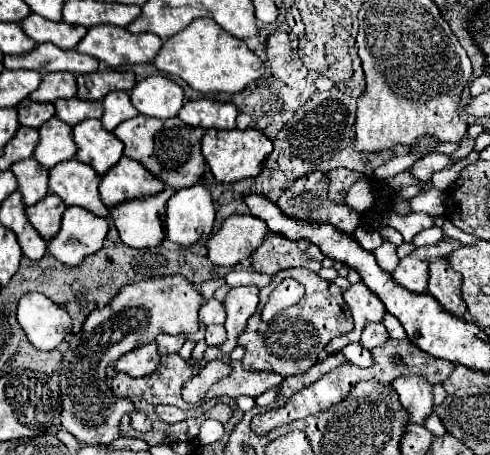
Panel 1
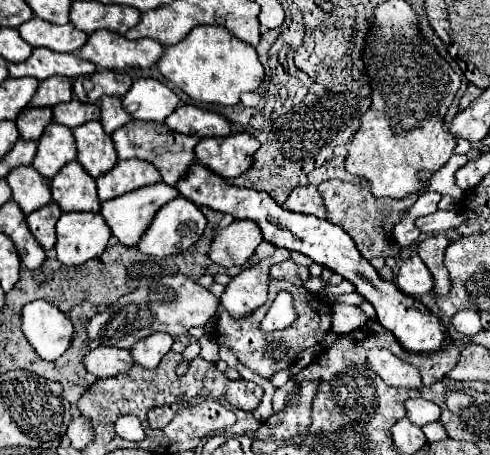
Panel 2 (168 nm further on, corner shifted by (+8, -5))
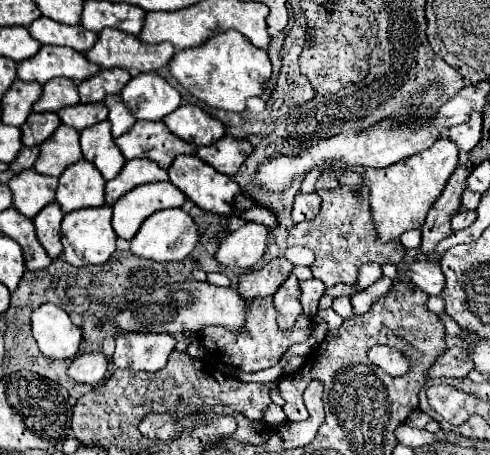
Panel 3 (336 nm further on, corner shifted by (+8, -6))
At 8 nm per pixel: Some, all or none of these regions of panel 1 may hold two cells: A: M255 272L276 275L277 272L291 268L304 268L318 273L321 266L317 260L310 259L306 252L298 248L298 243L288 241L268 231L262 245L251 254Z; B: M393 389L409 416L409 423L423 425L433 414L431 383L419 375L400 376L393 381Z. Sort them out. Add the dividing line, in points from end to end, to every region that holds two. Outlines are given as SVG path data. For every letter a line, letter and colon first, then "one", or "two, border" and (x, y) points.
A: one
B: one

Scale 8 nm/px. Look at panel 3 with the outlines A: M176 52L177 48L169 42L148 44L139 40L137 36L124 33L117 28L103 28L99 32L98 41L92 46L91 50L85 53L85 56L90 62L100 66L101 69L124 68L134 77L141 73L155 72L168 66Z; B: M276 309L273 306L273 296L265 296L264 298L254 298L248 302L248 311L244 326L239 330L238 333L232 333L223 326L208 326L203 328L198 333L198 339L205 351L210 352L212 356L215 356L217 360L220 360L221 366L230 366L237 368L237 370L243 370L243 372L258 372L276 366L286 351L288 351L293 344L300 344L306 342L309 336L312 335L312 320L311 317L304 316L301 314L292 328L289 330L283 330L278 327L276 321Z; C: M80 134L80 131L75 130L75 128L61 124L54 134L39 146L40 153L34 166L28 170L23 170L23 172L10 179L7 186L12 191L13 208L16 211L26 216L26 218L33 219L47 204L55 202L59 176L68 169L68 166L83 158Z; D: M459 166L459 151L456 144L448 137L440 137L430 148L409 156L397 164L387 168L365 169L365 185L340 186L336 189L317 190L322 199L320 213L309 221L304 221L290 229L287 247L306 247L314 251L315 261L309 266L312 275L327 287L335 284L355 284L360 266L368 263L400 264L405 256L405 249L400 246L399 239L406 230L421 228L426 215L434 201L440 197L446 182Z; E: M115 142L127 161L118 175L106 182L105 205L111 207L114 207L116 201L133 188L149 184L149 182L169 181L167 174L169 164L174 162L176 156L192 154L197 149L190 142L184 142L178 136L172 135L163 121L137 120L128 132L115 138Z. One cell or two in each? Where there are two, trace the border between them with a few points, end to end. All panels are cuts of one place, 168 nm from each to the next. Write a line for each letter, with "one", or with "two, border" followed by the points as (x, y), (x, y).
A: one
B: one
C: two, border (32, 167), (44, 175), (58, 178)
D: two, border (366, 183), (368, 186), (369, 210), (377, 238), (383, 242), (398, 244)
E: two, border (127, 161), (136, 157), (147, 157), (166, 170)

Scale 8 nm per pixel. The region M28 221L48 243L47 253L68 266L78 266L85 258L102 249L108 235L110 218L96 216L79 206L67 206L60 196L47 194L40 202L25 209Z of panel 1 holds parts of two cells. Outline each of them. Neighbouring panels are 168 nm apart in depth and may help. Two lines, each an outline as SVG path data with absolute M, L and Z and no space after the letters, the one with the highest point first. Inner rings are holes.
M54 193L47 194L40 202L25 209L28 221L49 243L58 231L60 231L62 216L66 210L66 204L60 196Z
M67 206L62 216L60 231L49 240L47 253L52 254L63 264L78 266L85 258L102 249L110 224L110 218L96 216L93 212L79 206Z

